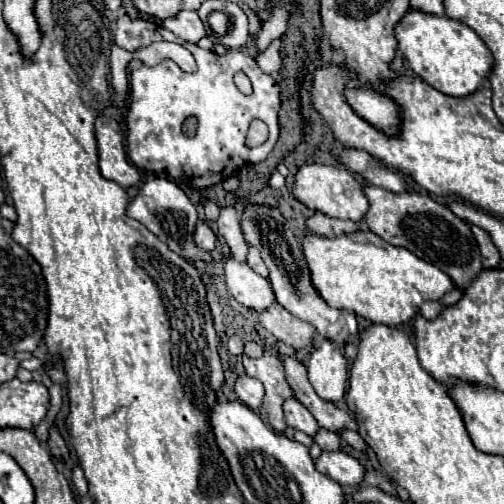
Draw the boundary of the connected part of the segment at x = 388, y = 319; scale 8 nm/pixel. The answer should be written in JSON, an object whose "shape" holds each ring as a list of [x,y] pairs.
{"shape":[[[356,231],[334,239],[320,235],[306,235],[304,257],[310,267],[314,287],[330,307],[346,309],[372,323],[390,327],[412,321],[420,313],[424,301],[440,301],[454,289],[454,281],[434,267],[418,259],[404,247],[394,247],[378,239],[372,231]]]}

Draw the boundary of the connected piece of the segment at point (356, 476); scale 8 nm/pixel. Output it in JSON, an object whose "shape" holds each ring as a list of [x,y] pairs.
{"shape":[[[324,451],[316,461],[316,469],[344,487],[358,487],[364,479],[364,465],[356,457],[342,451]]]}

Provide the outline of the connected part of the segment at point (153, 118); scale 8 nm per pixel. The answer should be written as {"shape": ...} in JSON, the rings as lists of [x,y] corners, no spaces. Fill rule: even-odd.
{"shape":[[[120,15],[116,21],[114,31],[114,43],[126,51],[136,51],[140,47],[152,45],[156,39],[166,39],[184,45],[196,59],[196,73],[184,73],[174,61],[162,61],[158,67],[146,67],[140,61],[130,61],[130,103],[126,111],[126,127],[128,127],[128,155],[132,163],[146,171],[166,173],[174,181],[184,181],[194,189],[206,189],[210,185],[222,183],[230,175],[234,175],[238,169],[254,163],[262,163],[266,155],[272,151],[274,143],[278,141],[278,109],[280,109],[280,87],[278,83],[262,73],[256,65],[256,61],[242,51],[228,51],[226,55],[216,55],[214,51],[204,51],[198,45],[186,43],[180,37],[176,37],[166,27],[136,19],[132,21],[128,15]],[[242,71],[252,81],[254,93],[250,97],[242,95],[238,87],[234,85],[234,75]],[[252,119],[262,119],[268,125],[268,139],[258,147],[246,147],[246,133]]]}

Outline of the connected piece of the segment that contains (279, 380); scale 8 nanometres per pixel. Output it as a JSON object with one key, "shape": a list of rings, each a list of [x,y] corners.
{"shape":[[[264,349],[262,357],[248,357],[244,355],[242,359],[244,371],[248,377],[254,377],[262,381],[266,395],[264,395],[264,405],[260,409],[260,417],[266,425],[270,425],[274,431],[284,433],[286,421],[282,413],[282,403],[290,397],[294,397],[294,391],[290,389],[286,377],[284,377],[284,365],[278,355],[274,355],[270,349]]]}

